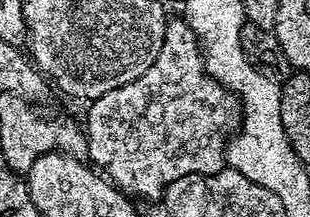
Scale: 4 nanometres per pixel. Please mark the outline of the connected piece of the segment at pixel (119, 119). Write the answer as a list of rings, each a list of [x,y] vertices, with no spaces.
[[[168,21],[161,52],[157,56],[157,60],[153,60],[153,64],[142,76],[129,84],[125,84],[121,88],[113,88],[113,92],[105,92],[105,96],[94,99],[88,105],[91,107],[87,110],[87,130],[85,126],[85,141],[87,143],[86,157],[106,175],[112,186],[116,186],[118,190],[122,190],[124,194],[135,200],[138,200],[138,198],[158,200],[163,197],[167,186],[173,184],[173,180],[177,180],[181,176],[189,176],[190,174],[215,174],[218,170],[224,169],[227,160],[227,143],[232,137],[233,132],[238,131],[241,121],[239,98],[207,74],[207,69],[203,67],[203,51],[200,47],[198,37],[188,28],[186,21],[178,21]]]

